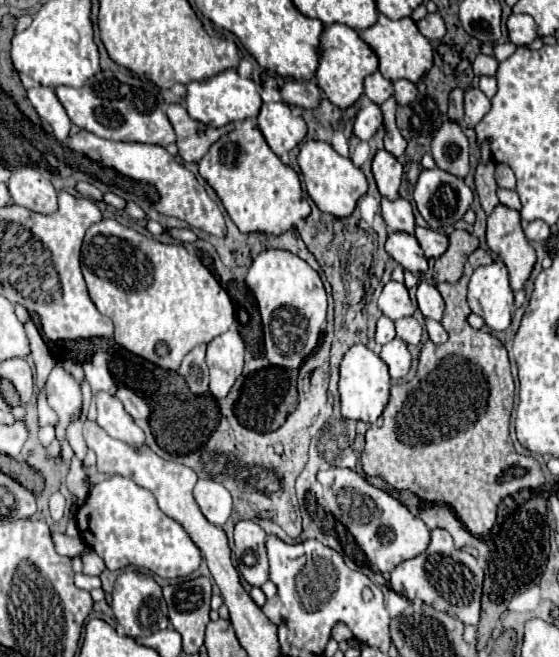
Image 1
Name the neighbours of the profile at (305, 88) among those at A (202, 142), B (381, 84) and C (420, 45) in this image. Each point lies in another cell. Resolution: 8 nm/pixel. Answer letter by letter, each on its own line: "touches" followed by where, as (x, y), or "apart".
A: apart
B: apart
C: apart

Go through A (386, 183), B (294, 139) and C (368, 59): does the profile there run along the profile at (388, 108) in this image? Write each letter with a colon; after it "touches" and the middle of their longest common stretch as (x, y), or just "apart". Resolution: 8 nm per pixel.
A: touches (390, 153)
B: apart
C: apart

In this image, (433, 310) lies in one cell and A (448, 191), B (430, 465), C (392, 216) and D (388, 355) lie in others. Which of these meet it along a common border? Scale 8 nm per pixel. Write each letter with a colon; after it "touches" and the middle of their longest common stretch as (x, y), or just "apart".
A: apart
B: touches (443, 301)
C: apart
D: apart

